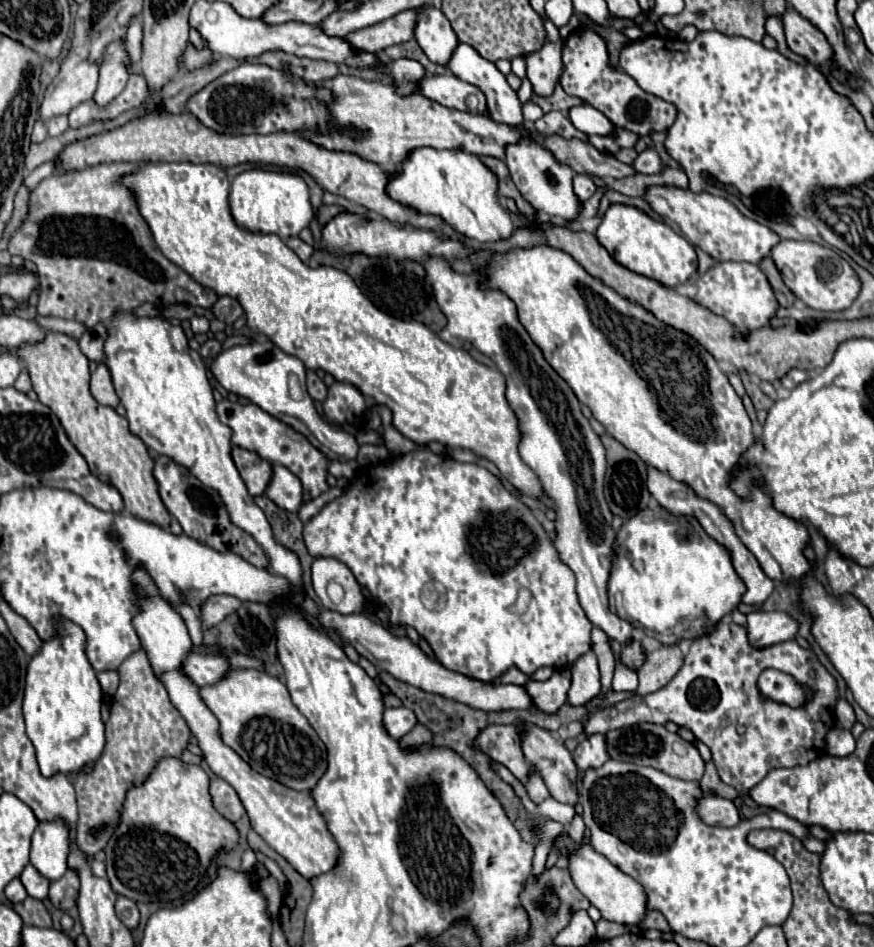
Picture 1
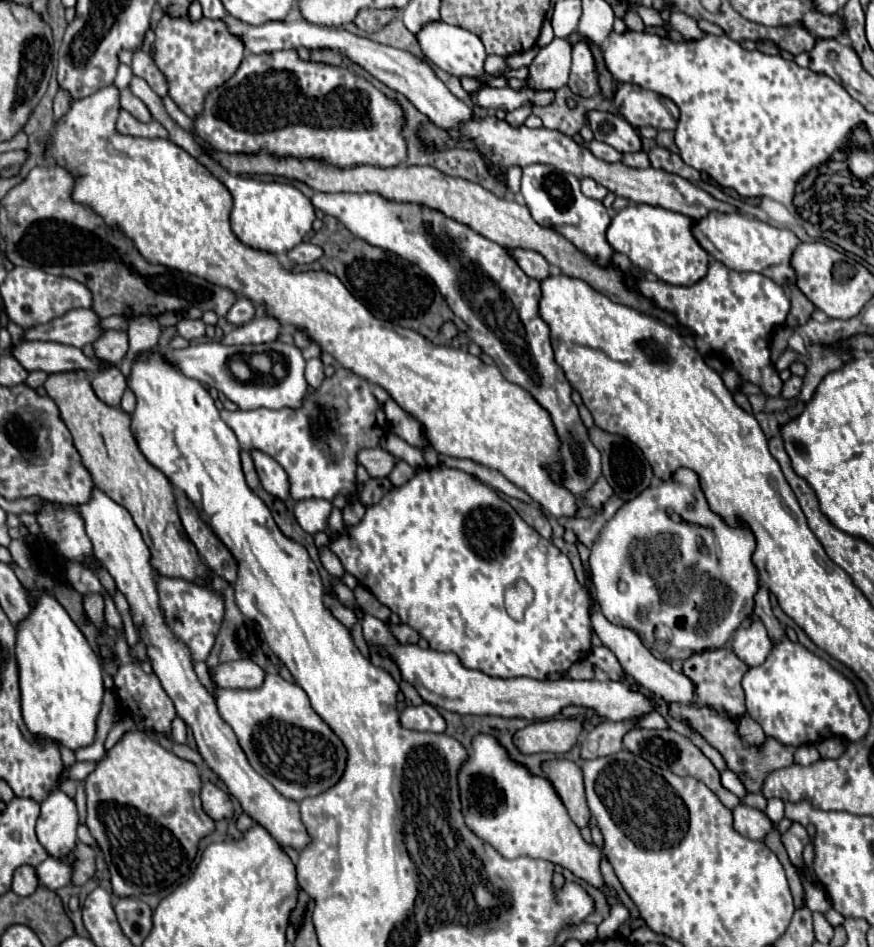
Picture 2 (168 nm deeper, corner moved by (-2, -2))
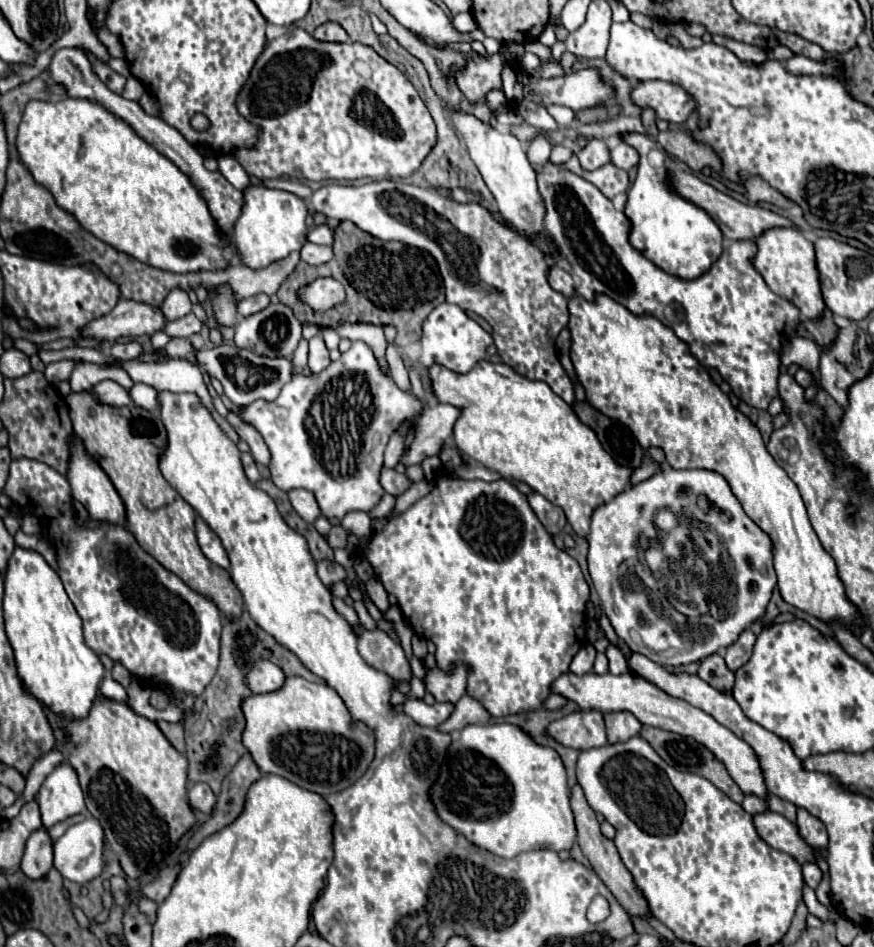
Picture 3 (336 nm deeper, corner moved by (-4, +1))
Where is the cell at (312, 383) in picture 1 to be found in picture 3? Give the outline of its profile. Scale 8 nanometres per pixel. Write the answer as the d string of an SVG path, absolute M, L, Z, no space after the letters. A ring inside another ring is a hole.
M321 334L313 336L309 340L309 368L311 368L311 372L317 374L317 372L325 370L329 366L329 362L331 362L329 360L329 352L327 352L327 348L323 344Z

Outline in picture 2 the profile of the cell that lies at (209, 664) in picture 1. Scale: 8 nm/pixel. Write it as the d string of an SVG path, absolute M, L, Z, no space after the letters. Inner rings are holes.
M239 659L215 667L213 679L223 689L257 689L265 681L265 671L251 659Z

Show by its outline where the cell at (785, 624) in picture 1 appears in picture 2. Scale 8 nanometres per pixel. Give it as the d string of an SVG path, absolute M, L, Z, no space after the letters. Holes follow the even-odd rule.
M761 621L751 623L751 627L747 629L741 627L735 633L733 641L731 641L731 651L749 667L757 667L759 663L763 663L763 659L767 659L771 651L771 641L767 639L767 631Z

